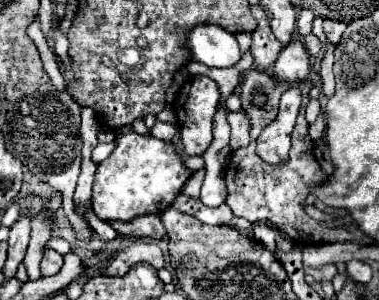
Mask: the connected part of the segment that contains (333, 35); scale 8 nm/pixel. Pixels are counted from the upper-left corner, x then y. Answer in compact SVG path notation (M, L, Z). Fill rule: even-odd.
M324 20L324 32L326 32L326 38L334 44L340 42L342 34L346 30L346 24L344 22L336 22L336 20Z

